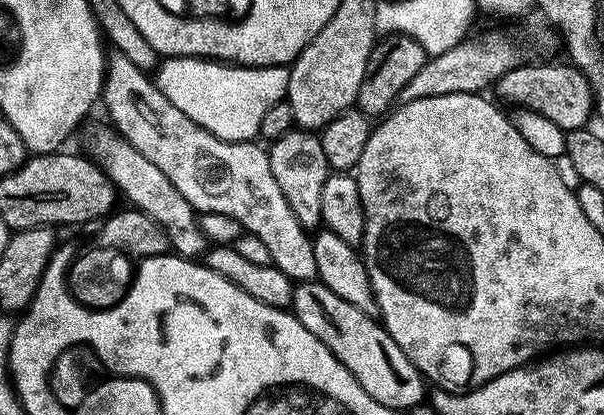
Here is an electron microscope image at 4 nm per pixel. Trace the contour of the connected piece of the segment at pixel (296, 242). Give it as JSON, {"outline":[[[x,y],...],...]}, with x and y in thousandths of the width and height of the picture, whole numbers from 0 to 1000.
{"outline":[[[194,130],[189,137],[189,145],[185,137],[179,147],[166,239],[171,251],[174,241],[174,260],[180,267],[179,296],[194,325],[204,330],[225,366],[237,371],[243,390],[263,400],[263,410],[283,434],[283,448],[290,448],[290,458],[296,458],[296,467],[303,467],[303,477],[316,487],[316,496],[325,501],[328,513],[354,511],[386,525],[411,566],[435,583],[444,624],[457,646],[469,651],[469,660],[475,660],[480,675],[523,677],[522,602],[513,561],[492,533],[482,496],[475,496],[475,482],[462,458],[462,439],[455,439],[455,419],[449,419],[444,364],[425,342],[364,337],[356,323],[336,313],[323,294],[316,294],[316,284],[303,275],[303,265],[283,255],[283,246],[276,246],[276,236],[260,214],[258,200],[238,171],[222,159],[207,133]]]}

